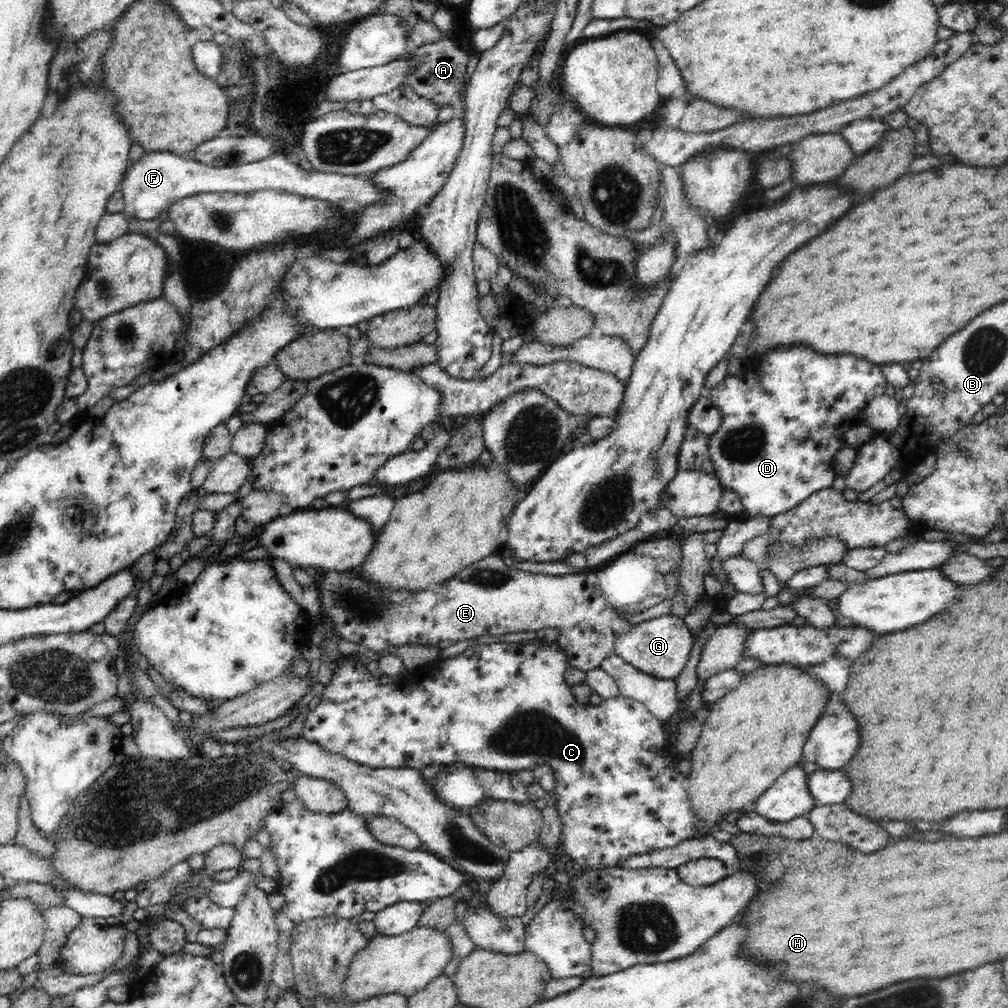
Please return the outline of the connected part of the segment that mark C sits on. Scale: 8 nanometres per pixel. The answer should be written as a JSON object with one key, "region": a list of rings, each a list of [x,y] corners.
{"region":[[[540,639],[539,645],[528,643],[525,646],[520,642],[496,642],[488,644],[488,646],[472,645],[454,658],[438,660],[422,669],[408,670],[398,680],[398,683],[393,684],[380,685],[367,671],[367,666],[356,662],[350,656],[342,656],[342,659],[336,660],[336,663],[340,667],[336,669],[332,682],[323,690],[323,696],[320,698],[318,706],[306,716],[303,728],[303,738],[317,744],[326,752],[340,754],[352,762],[369,766],[371,769],[409,768],[421,771],[430,764],[444,766],[461,762],[469,767],[517,772],[546,764],[554,769],[555,788],[552,790],[552,794],[556,794],[558,798],[556,807],[558,807],[558,817],[562,823],[561,842],[564,852],[570,855],[577,866],[582,869],[615,866],[623,858],[627,859],[635,854],[646,854],[676,846],[682,841],[692,839],[697,833],[697,828],[695,828],[697,818],[690,797],[688,797],[688,791],[686,791],[686,778],[683,773],[677,770],[675,754],[670,754],[670,747],[667,744],[667,737],[664,732],[664,723],[650,714],[641,701],[635,701],[620,694],[616,698],[603,699],[598,706],[584,706],[578,703],[571,687],[565,680],[569,666],[566,651],[556,642],[547,643]]]}

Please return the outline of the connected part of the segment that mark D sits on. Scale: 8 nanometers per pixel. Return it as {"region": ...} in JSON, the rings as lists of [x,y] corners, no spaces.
{"region":[[[780,346],[780,348],[776,348],[774,352],[770,352],[770,364],[766,366],[766,376],[746,371],[740,371],[735,375],[727,374],[722,382],[719,382],[707,393],[708,398],[714,402],[723,418],[721,425],[712,434],[709,434],[708,438],[708,453],[714,465],[714,475],[724,488],[733,490],[738,494],[744,508],[751,516],[774,517],[778,514],[784,514],[786,510],[792,510],[794,506],[798,506],[799,502],[804,502],[810,494],[832,486],[832,482],[837,477],[836,471],[832,467],[834,466],[834,456],[847,446],[844,434],[852,426],[862,423],[860,418],[862,408],[872,398],[884,394],[888,383],[880,365],[874,364],[868,359],[856,358],[850,354],[840,354],[840,356],[838,354],[820,354],[816,350],[808,350],[802,346],[796,346],[796,348],[794,346]]]}

